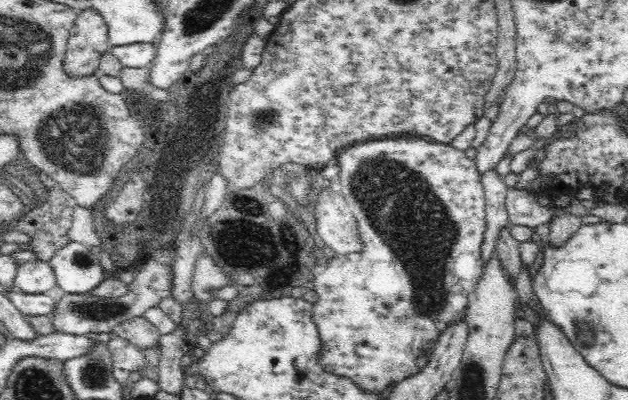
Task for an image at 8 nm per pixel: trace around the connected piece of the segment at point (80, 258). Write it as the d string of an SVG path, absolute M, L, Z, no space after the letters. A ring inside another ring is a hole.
M70 242L49 261L53 268L57 285L70 294L82 294L92 292L103 280L109 278L104 265L100 264L96 257L95 249L88 248L76 242Z

